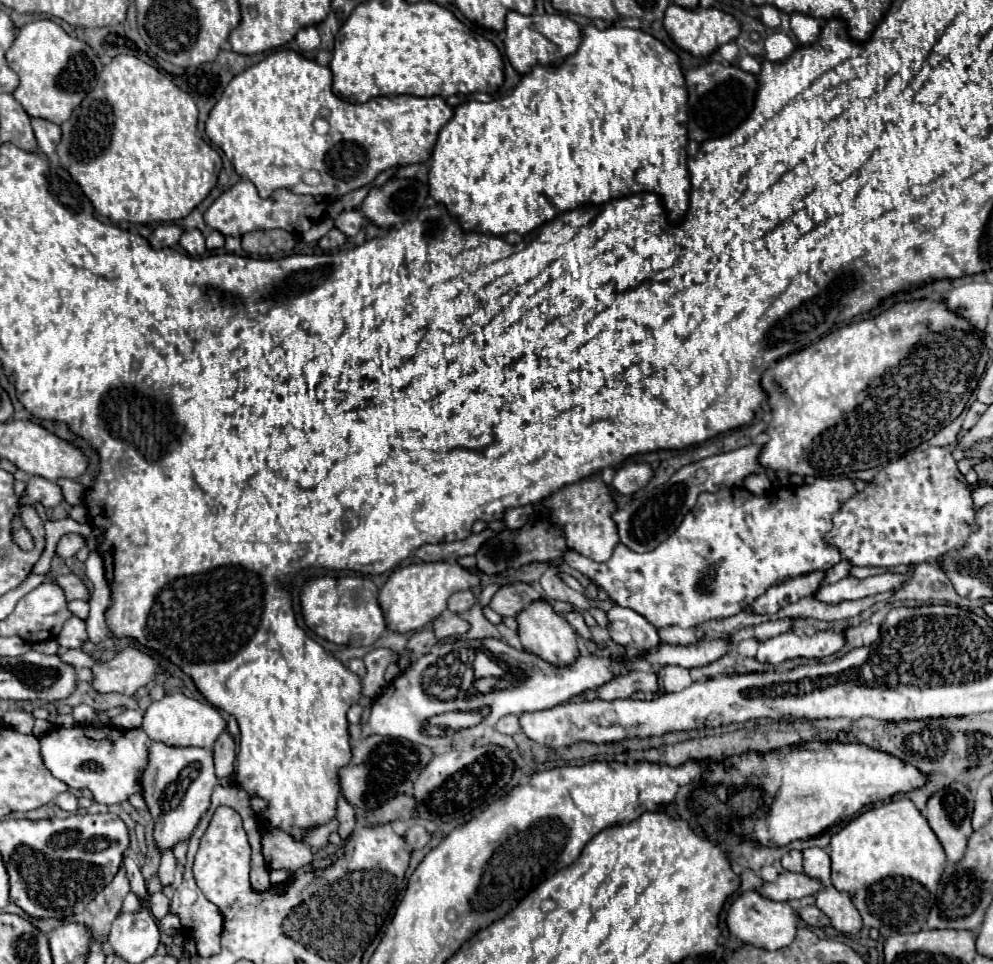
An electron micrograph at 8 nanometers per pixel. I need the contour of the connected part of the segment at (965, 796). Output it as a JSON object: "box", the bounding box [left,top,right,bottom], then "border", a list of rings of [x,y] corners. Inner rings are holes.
{"box":[924,783,974,863],"border":[[[952,783],[950,787],[940,789],[936,795],[932,795],[932,797],[928,799],[924,817],[926,817],[926,821],[930,823],[932,831],[936,833],[938,841],[942,843],[942,847],[944,847],[944,851],[946,851],[946,857],[948,857],[948,863],[958,863],[958,861],[964,857],[968,839],[970,839],[970,835],[974,833],[974,829],[972,829],[972,825],[970,825],[972,809],[974,809],[974,797],[972,797],[970,789],[968,789],[966,785],[962,785],[962,783]]]}

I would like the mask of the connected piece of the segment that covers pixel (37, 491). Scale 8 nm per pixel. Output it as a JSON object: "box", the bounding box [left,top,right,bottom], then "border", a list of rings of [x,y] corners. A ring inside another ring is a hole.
{"box":[20,477,62,507],"border":[[[30,477],[24,495],[20,497],[20,505],[34,507],[36,503],[42,503],[44,507],[56,507],[62,501],[62,491],[54,481],[42,479],[42,477]]]}

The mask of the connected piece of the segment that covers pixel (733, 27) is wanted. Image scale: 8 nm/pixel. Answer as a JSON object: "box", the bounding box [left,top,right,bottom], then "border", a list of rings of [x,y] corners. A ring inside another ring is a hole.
{"box":[664,3,740,59],"border":[[[674,3],[666,9],[664,29],[668,31],[668,35],[672,37],[672,41],[680,49],[688,51],[692,57],[698,57],[698,59],[712,55],[720,45],[734,41],[734,37],[740,33],[738,21],[732,15],[724,13],[724,11],[718,11],[718,9],[702,9],[702,7],[690,11],[690,9],[678,7]]]}

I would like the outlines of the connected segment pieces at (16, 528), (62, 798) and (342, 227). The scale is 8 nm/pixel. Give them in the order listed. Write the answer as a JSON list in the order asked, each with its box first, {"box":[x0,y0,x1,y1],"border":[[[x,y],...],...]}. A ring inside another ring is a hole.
[{"box":[12,515,34,551],"border":[[[14,515],[12,519],[12,537],[14,537],[14,543],[24,551],[30,551],[34,547],[34,539],[18,515]]]},{"box":[56,791,78,813],"border":[[[64,791],[56,797],[56,805],[68,813],[76,813],[78,811],[78,799],[70,793],[70,791]]]},{"box":[334,209,364,237],"border":[[[354,209],[354,211],[344,211],[340,213],[336,219],[334,219],[334,227],[338,231],[342,231],[346,237],[354,237],[358,231],[360,231],[360,225],[364,221],[364,215]]]}]

